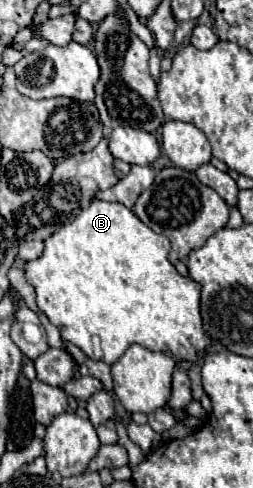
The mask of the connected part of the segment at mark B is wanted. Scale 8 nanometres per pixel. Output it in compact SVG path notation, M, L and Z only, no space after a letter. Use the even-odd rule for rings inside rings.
M92 199L86 209L44 241L44 253L34 261L26 261L24 273L36 291L38 309L60 329L62 341L80 347L91 359L112 365L128 345L138 343L152 351L164 351L174 361L194 361L196 353L206 351L210 345L202 331L200 285L178 275L168 261L168 253L170 241L148 229L128 207Z

